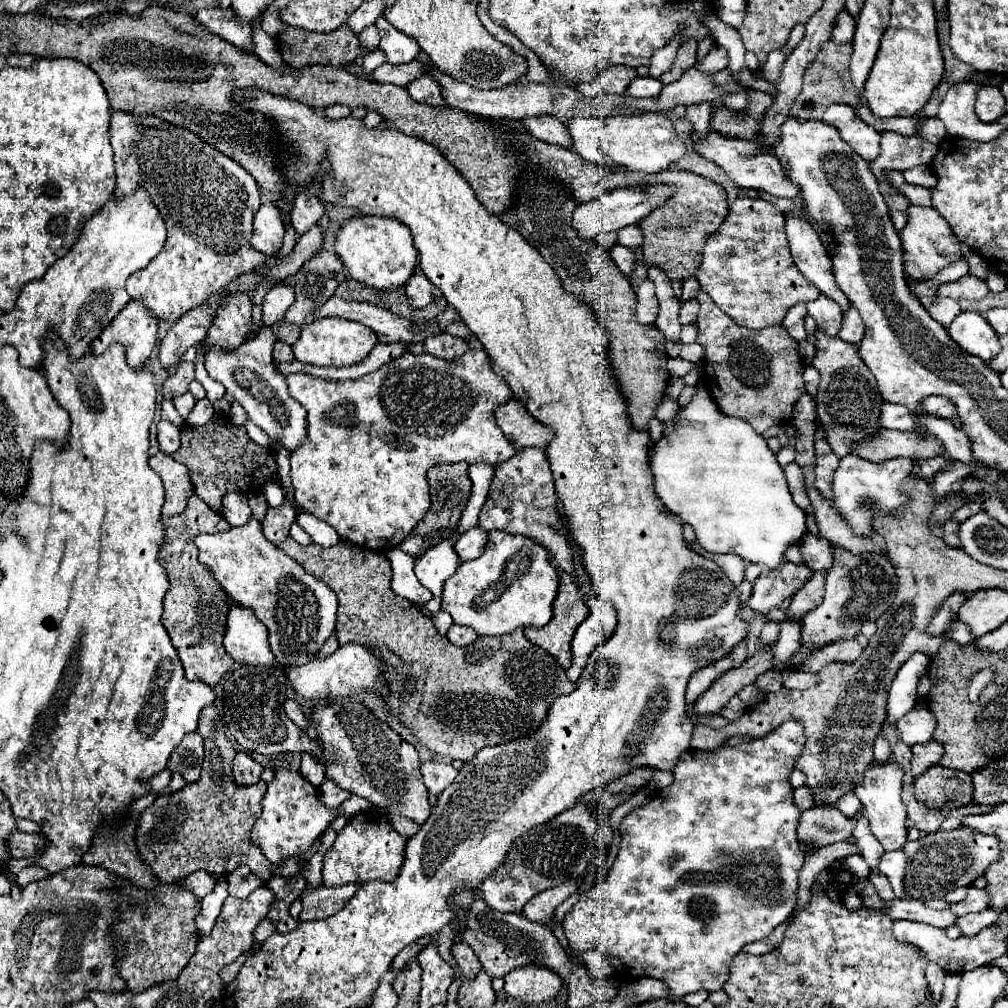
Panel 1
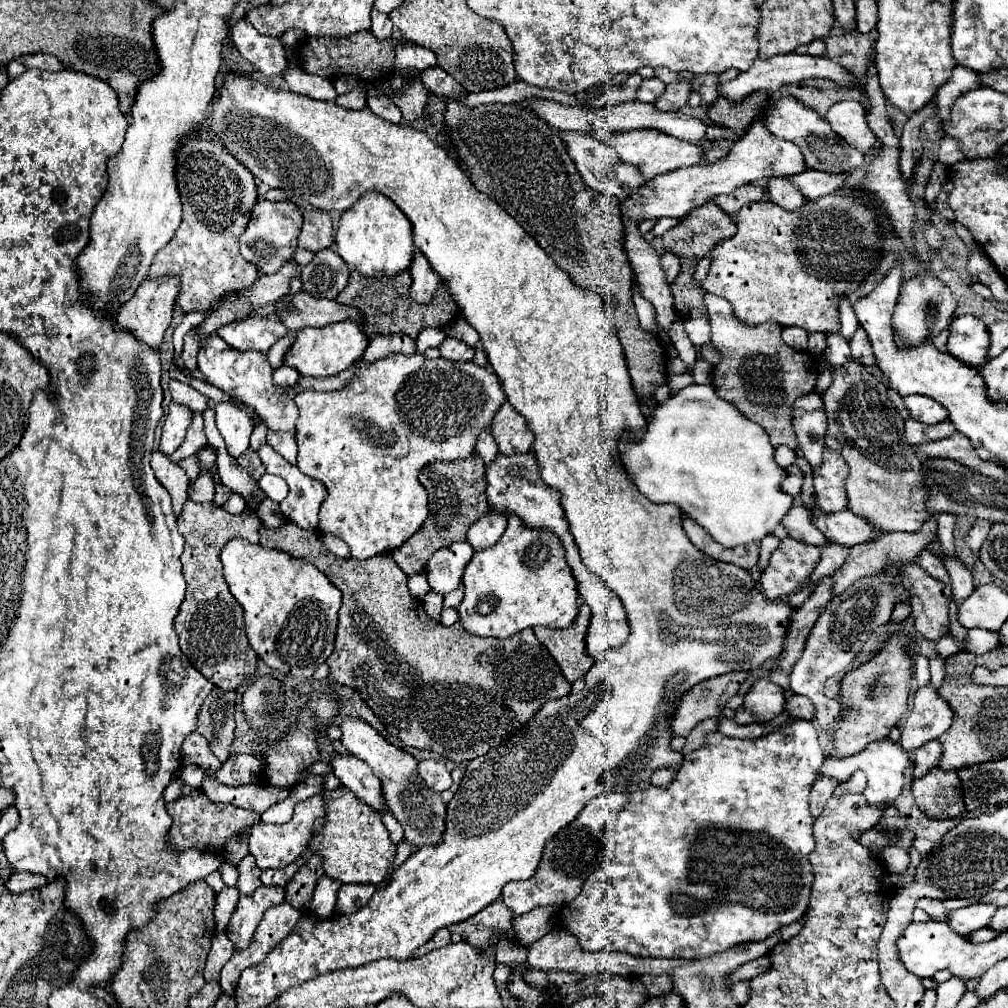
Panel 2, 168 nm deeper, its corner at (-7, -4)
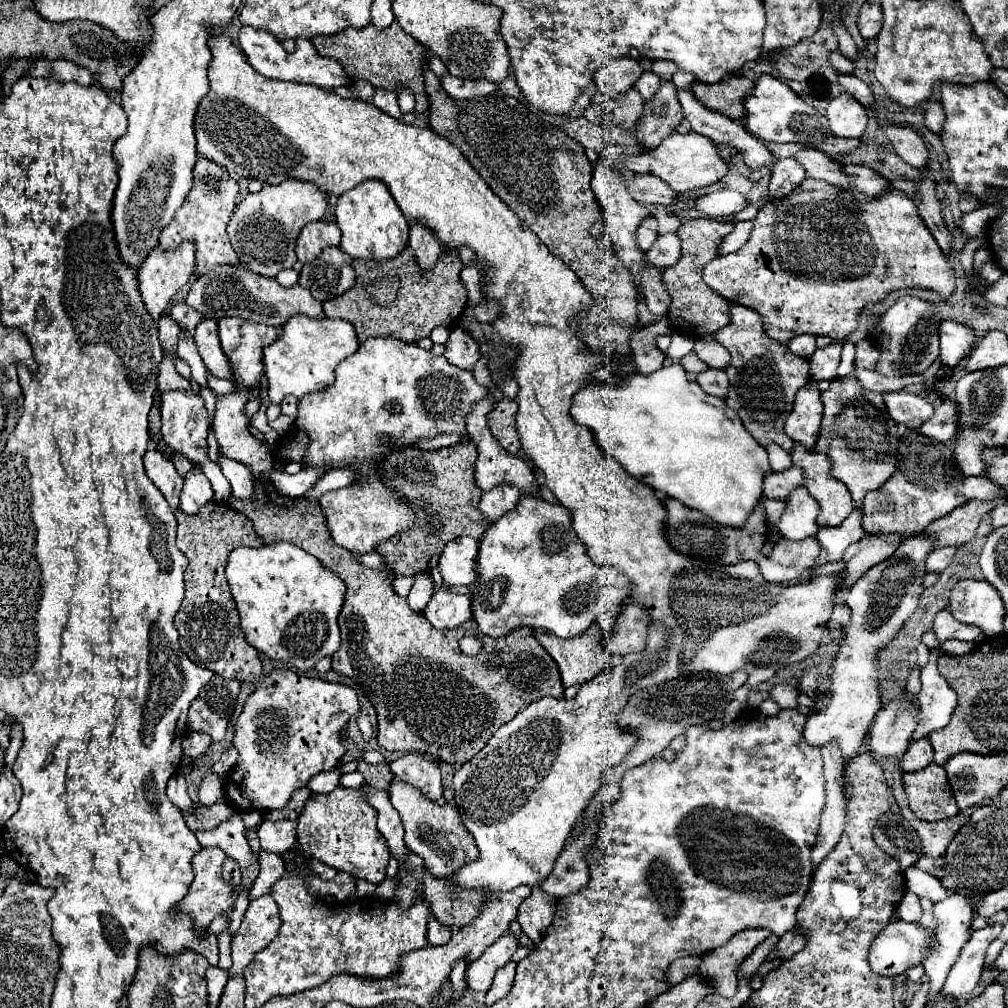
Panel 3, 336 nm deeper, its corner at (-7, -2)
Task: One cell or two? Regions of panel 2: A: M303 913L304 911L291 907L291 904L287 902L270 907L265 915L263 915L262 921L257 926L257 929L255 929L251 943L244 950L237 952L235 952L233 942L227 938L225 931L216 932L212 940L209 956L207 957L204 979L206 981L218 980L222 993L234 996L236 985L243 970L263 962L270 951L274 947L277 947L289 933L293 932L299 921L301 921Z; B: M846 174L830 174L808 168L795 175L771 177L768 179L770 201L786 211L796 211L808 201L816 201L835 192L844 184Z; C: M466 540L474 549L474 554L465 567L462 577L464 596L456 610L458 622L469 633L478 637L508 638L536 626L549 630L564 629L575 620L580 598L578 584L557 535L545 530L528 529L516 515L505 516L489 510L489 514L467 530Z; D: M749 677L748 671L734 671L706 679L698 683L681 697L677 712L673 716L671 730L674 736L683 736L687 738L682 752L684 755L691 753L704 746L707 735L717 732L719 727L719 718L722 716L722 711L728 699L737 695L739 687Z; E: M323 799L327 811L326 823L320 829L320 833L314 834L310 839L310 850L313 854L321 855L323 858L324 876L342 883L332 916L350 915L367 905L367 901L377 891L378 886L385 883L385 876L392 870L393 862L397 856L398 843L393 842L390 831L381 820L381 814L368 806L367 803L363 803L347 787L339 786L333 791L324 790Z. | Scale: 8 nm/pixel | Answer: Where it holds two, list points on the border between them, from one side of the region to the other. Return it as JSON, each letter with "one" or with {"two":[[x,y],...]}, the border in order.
{"A":{"two":[[235,952],[220,969],[218,980]]},"B":{"two":[[786,177],[797,188],[808,200]]},"C":{"two":[[508,516],[506,518],[506,526],[499,540],[483,550],[474,552]]},"D":{"two":[[718,718],[710,717],[701,720],[688,733],[687,737]]},"E":{"two":[[342,884],[371,883],[377,886]]}}

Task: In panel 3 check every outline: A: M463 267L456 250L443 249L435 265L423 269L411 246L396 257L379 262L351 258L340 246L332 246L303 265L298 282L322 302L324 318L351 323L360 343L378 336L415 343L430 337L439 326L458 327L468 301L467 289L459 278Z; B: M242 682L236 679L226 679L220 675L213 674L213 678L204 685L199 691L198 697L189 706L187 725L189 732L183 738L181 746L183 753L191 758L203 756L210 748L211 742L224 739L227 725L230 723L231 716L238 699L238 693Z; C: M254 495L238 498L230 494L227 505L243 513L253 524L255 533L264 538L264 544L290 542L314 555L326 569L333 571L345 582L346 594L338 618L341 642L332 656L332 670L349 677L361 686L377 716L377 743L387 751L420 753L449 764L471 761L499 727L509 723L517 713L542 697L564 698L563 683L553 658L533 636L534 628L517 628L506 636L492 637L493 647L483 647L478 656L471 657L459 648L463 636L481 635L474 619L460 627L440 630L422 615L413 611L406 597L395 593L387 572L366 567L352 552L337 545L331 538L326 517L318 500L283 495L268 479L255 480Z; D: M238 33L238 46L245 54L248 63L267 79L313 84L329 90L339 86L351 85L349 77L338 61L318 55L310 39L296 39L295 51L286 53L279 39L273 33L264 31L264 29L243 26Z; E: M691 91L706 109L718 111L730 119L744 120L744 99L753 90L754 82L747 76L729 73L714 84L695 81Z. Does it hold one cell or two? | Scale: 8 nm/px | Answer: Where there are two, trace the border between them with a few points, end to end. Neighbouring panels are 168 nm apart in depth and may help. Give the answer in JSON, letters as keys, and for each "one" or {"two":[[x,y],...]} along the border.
{"A":{"two":[[354,259],[352,261],[355,271],[354,283],[341,294],[322,302]]},"B":{"two":[[189,731],[205,732],[212,741]]},"C":"one","D":"one","E":"one"}

